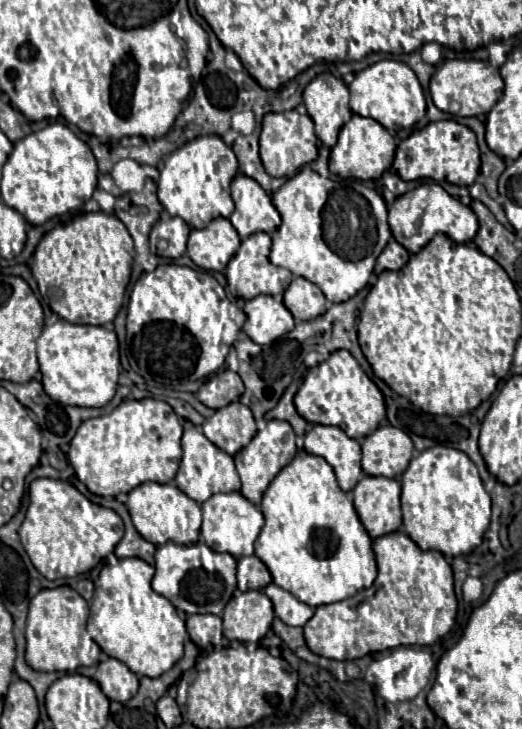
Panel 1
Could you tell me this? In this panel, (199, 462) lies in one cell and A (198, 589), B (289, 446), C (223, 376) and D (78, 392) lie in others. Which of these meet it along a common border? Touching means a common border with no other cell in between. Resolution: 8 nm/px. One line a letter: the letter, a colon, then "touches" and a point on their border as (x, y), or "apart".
A: apart
B: touches (237, 473)
C: apart
D: apart

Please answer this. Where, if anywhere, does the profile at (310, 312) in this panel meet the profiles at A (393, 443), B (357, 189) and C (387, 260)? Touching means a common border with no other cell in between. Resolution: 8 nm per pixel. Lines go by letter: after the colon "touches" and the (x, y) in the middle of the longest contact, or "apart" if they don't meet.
A: apart
B: touches (316, 285)
C: apart

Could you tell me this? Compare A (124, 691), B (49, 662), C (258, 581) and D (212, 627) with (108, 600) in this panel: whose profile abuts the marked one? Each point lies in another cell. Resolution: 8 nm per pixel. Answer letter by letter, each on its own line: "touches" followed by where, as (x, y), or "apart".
A: touches (124, 663)
B: touches (89, 634)
C: apart
D: touches (185, 627)

